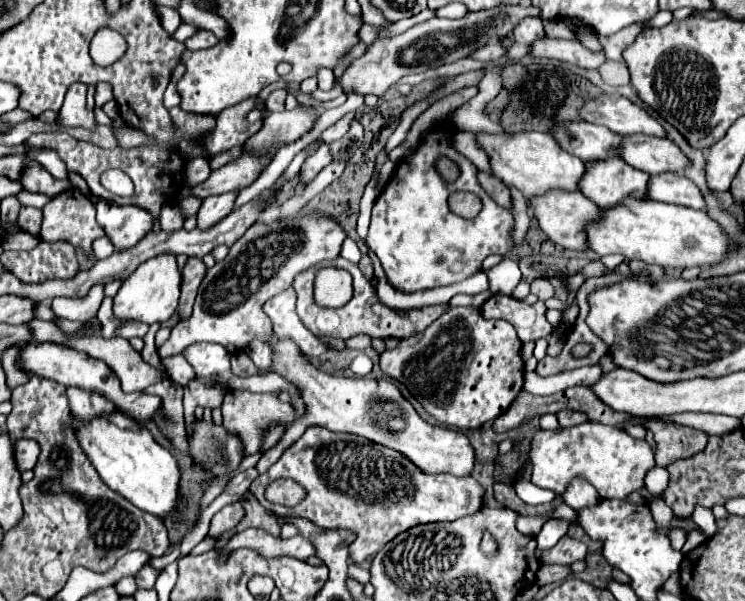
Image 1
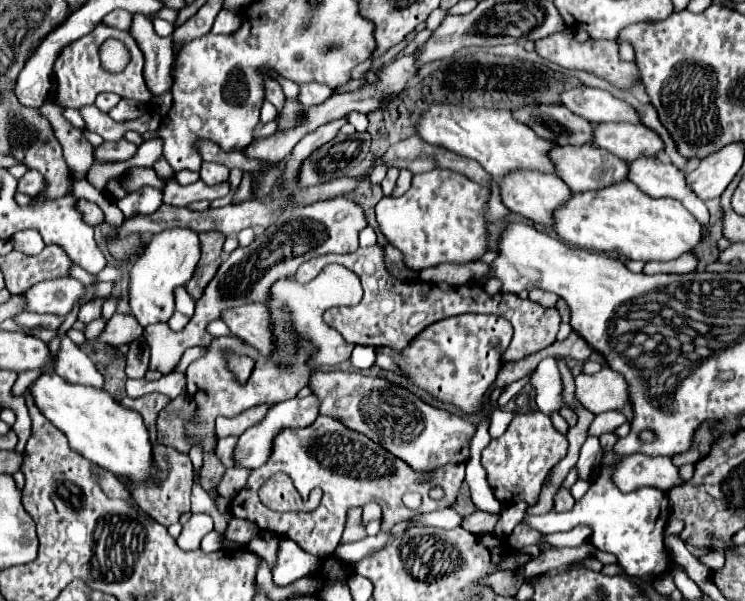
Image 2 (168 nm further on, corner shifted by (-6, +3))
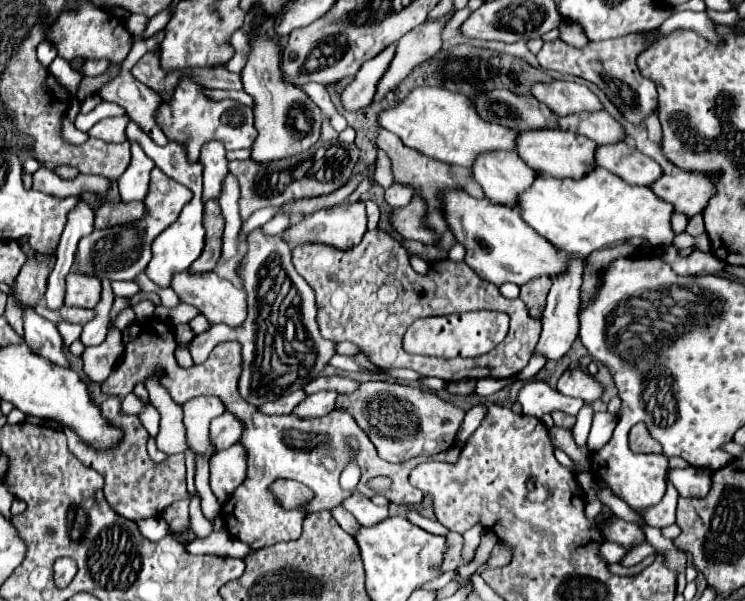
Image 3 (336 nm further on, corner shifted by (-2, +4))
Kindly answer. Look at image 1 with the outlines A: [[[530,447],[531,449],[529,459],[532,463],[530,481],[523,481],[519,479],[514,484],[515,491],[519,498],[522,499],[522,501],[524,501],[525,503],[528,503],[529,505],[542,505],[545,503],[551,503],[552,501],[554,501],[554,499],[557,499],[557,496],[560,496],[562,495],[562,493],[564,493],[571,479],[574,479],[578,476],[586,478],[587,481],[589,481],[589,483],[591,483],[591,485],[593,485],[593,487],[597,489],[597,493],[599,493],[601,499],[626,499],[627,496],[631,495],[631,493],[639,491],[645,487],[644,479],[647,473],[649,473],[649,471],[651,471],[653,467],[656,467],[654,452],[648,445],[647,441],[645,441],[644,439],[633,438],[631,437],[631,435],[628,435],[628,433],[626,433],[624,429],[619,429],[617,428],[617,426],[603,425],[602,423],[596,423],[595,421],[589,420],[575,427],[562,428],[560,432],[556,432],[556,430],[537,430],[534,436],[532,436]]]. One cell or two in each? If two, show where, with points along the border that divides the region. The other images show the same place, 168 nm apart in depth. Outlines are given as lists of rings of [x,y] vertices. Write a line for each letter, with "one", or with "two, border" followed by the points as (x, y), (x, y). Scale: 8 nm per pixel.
A: two, border (529, 482), (542, 488), (549, 488), (556, 496)

